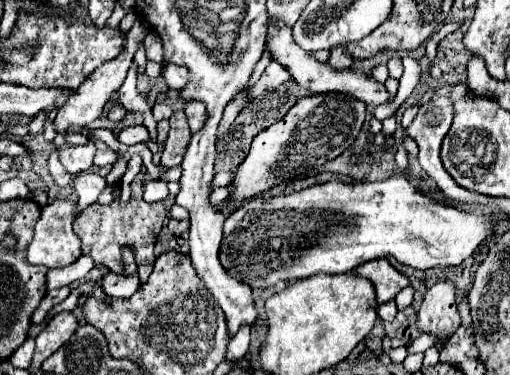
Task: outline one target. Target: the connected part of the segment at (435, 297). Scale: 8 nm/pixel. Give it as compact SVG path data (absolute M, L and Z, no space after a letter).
M440 281L428 289L418 313L416 327L422 333L434 335L438 341L452 335L460 327L460 315L456 309L454 285Z

